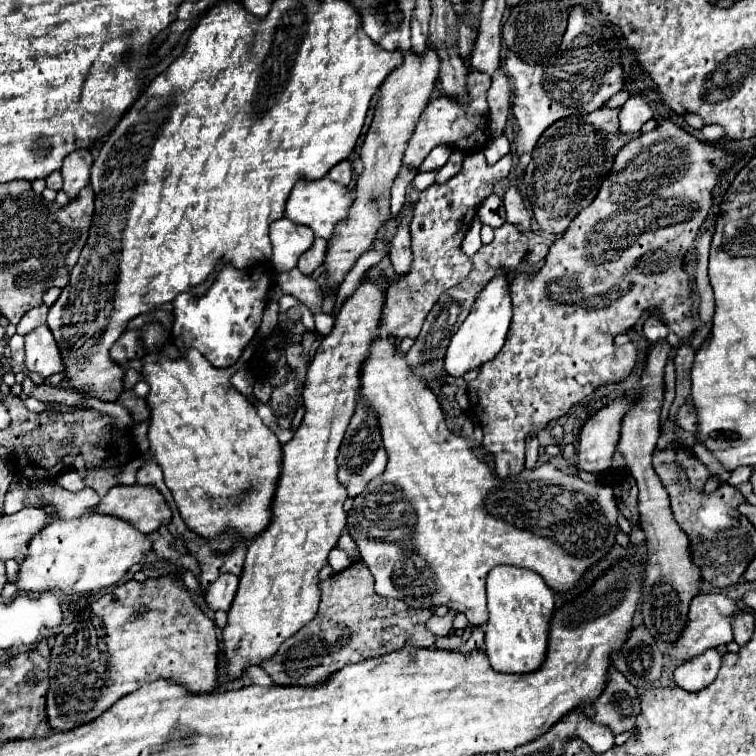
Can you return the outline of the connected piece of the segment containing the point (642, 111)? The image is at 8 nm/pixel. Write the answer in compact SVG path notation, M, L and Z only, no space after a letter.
M638 93L638 95L632 95L622 111L620 111L620 131L622 133L634 133L634 131L640 131L640 127L652 117L652 111L644 99L646 95Z

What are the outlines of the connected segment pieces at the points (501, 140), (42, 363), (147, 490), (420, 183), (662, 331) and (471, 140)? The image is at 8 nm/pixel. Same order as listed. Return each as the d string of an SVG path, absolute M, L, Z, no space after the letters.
M494 137L484 149L484 157L486 157L488 163L496 163L506 153L510 153L510 143L508 143L506 137Z
M40 325L30 331L26 337L26 367L28 371L40 373L42 377L50 377L62 371L62 355L58 345L48 329L48 325Z
M144 485L112 487L108 495L102 497L96 511L120 517L142 533L154 533L160 525L168 525L172 521L172 511L164 495L156 487Z
M430 171L430 173L418 173L416 179L414 179L414 187L418 191L424 191L428 185L434 183L434 177L436 177L436 171Z
M650 317L646 323L644 323L644 335L648 337L648 341L652 343L660 343L668 337L668 327L656 319L656 317Z
M470 71L468 73L468 83L466 83L466 91L468 91L468 103L460 103L452 97L446 97L446 95L440 95L440 97L434 97L426 111L422 113L420 121L418 121L418 127L406 147L406 153L404 153L404 165L408 167L416 167L420 165L428 153L438 147L438 145L446 145L450 149L456 149L456 151L462 151L462 153L478 153L484 149L484 145L488 143L488 103L486 103L486 91L490 87L490 77L484 77L484 73L478 73L478 71Z

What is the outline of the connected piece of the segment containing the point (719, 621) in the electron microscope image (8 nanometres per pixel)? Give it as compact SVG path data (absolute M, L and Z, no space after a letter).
M698 593L692 603L690 603L690 611L688 611L688 623L684 627L682 637L678 637L678 641L674 643L670 655L678 661L690 661L692 657L698 657L700 653L714 649L718 645L726 645L732 639L732 613L736 613L738 605L720 593Z

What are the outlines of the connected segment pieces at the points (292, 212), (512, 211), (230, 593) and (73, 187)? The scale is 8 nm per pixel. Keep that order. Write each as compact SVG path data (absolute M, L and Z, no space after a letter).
M328 177L318 179L318 181L298 181L286 203L286 217L300 225L310 227L316 233L316 237L330 239L336 225L348 219L348 209L352 207L352 201L354 201L354 193L348 187Z
M510 187L506 191L506 197L504 197L504 207L506 207L506 221L512 223L512 225L518 225L520 229L528 231L530 229L530 213L528 209L524 207L524 201L522 201L522 195L516 187Z
M226 573L210 585L210 589L204 595L204 601L212 611L228 611L236 595L236 589L238 589L238 577Z
M76 149L72 151L62 165L62 177L64 177L64 193L74 199L80 189L84 189L90 183L90 167L92 167L92 153L90 149Z

